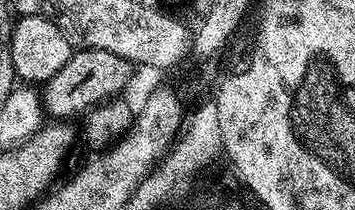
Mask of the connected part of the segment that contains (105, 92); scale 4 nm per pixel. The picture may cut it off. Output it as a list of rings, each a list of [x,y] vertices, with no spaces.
[[[105,49],[76,50],[65,61],[65,66],[48,83],[42,84],[41,102],[43,110],[52,120],[71,121],[74,115],[82,116],[92,107],[118,96],[131,79],[133,64],[127,59],[117,57],[117,53],[109,53]]]

